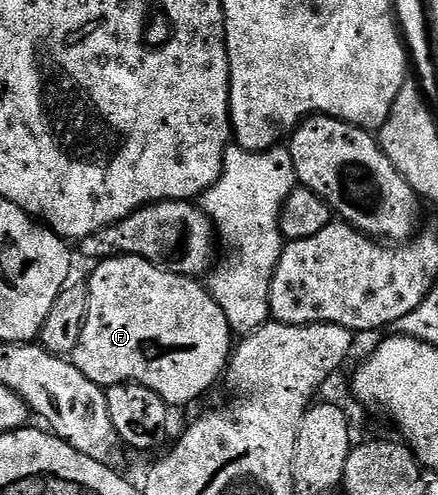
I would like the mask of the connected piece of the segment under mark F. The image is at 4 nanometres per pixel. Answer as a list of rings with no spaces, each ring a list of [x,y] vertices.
[[[124,256],[123,258],[104,258],[97,263],[98,266],[90,274],[88,289],[90,299],[88,300],[88,312],[86,313],[86,323],[80,332],[80,344],[76,344],[72,360],[88,380],[92,380],[97,386],[109,388],[119,386],[122,382],[135,382],[144,388],[152,388],[160,397],[169,402],[171,407],[186,406],[189,402],[197,400],[201,394],[206,394],[218,382],[218,377],[225,375],[228,370],[228,363],[232,357],[232,331],[220,304],[210,295],[209,289],[201,281],[186,278],[182,274],[173,274],[167,270],[161,270],[158,266],[153,266],[148,260],[137,258],[136,256]]]

